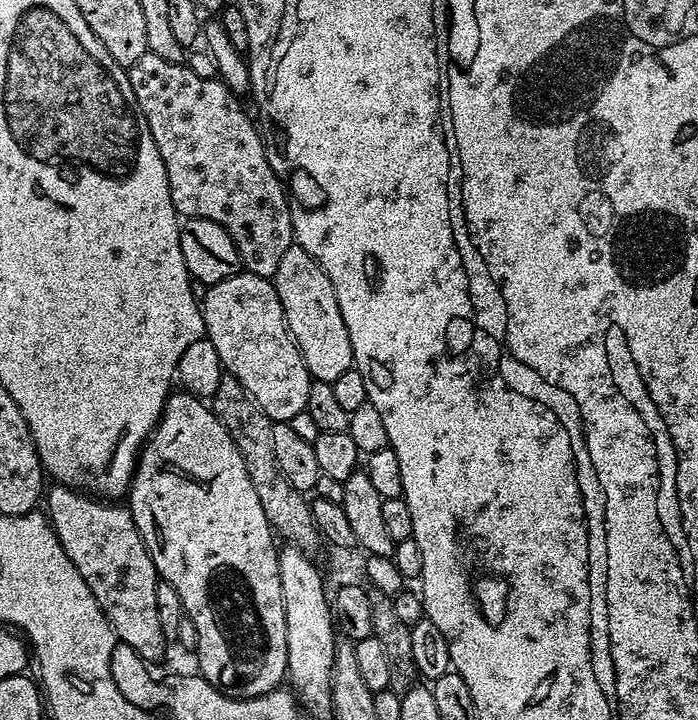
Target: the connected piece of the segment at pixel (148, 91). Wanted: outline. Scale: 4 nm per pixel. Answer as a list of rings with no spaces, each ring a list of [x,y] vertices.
[[[147,52],[142,54],[142,58],[138,58],[138,62],[132,64],[136,68],[136,72],[127,69],[128,81],[130,86],[136,84],[134,90],[134,98],[140,107],[140,115],[143,123],[148,123],[147,135],[150,137],[152,146],[158,150],[161,161],[166,166],[166,174],[168,175],[168,198],[171,204],[176,207],[177,213],[184,218],[195,218],[198,220],[209,220],[210,222],[218,222],[232,236],[232,241],[238,246],[238,254],[242,258],[244,268],[255,274],[255,276],[275,277],[278,270],[278,262],[282,262],[282,254],[286,254],[288,248],[293,247],[294,233],[292,231],[292,209],[290,207],[290,196],[286,191],[285,185],[282,183],[281,177],[270,166],[268,161],[269,149],[264,148],[264,140],[260,137],[258,129],[252,125],[250,117],[244,113],[244,108],[240,105],[241,97],[234,93],[219,78],[211,80],[208,76],[199,76],[194,69],[188,68],[187,63],[175,64],[174,62],[166,62],[166,58],[158,58],[158,54]]]

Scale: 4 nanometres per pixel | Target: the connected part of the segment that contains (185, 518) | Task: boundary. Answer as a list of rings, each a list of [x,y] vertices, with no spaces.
[[[176,390],[169,395],[165,404],[165,414],[161,417],[154,437],[143,449],[140,467],[130,485],[131,496],[130,518],[138,526],[140,536],[144,539],[146,550],[156,567],[157,577],[170,582],[170,586],[178,590],[184,611],[194,622],[196,631],[194,655],[200,663],[199,675],[209,680],[219,692],[224,692],[235,700],[253,700],[256,696],[265,696],[268,692],[277,691],[285,683],[288,671],[288,643],[286,642],[288,627],[286,626],[286,610],[282,602],[278,540],[272,531],[272,523],[266,518],[266,510],[262,510],[262,502],[258,502],[258,490],[254,490],[254,482],[250,482],[250,474],[246,474],[246,462],[242,454],[234,446],[226,426],[222,426],[222,422],[212,413],[211,407],[201,397],[185,390]]]

